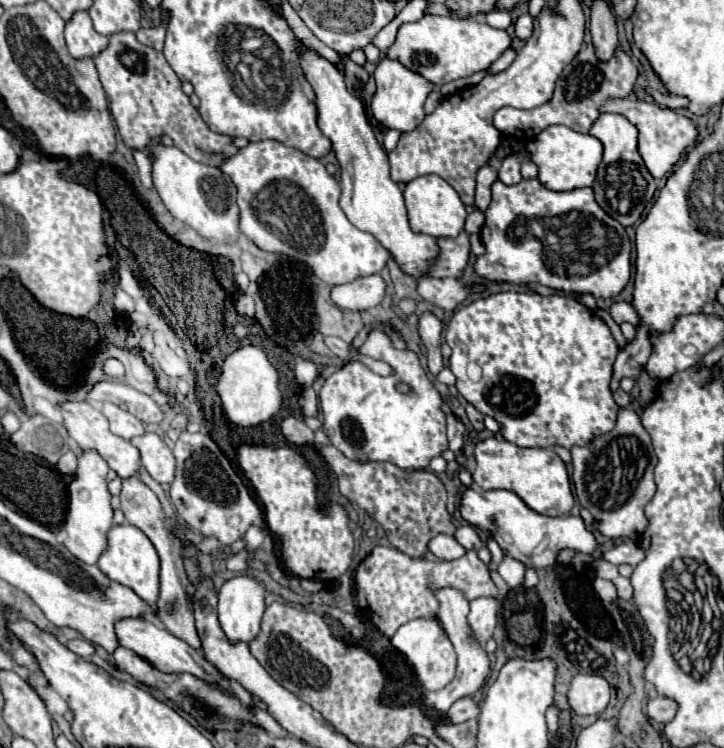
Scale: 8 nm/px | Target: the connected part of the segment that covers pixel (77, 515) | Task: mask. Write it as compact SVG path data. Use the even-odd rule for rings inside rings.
M82 449L82 453L78 455L76 475L68 485L68 491L70 491L70 503L68 503L68 515L66 515L68 539L64 541L64 545L74 557L90 565L94 565L98 557L104 553L106 533L112 527L112 507L110 507L106 473L108 473L108 465L104 465L104 459L94 449Z

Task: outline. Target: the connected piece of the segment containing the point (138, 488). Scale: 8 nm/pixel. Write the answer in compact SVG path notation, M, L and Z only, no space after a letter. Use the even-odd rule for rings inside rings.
M128 477L128 481L122 481L122 493L120 493L120 509L126 517L126 521L134 527L138 527L140 531L146 533L146 537L152 541L152 545L156 547L158 555L160 555L160 597L156 603L156 611L158 611L158 619L164 623L164 627L180 637L182 641L186 641L188 645L192 645L194 649L200 647L200 639L194 627L194 615L192 615L192 597L194 597L194 583L190 579L186 579L186 571L182 565L182 543L170 533L170 523L160 507L158 497L138 479L138 477Z

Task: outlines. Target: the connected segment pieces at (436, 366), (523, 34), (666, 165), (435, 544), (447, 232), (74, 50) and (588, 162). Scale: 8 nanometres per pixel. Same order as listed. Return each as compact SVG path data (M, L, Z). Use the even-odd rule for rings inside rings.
M424 313L420 317L420 321L418 321L418 329L420 329L420 337L422 337L424 345L426 345L428 369L436 377L444 369L442 355L440 355L440 331L442 331L442 325L432 313Z
M520 15L518 21L514 23L514 33L518 39L526 41L532 35L532 17L530 15Z
M629 97L616 98L606 101L600 111L608 111L608 113L622 113L624 117L628 117L640 131L638 135L638 151L644 159L644 165L648 167L648 171L652 173L654 179L662 179L686 153L688 147L694 147L698 141L698 127L694 125L692 119L678 115L674 109L666 109L660 107L658 103L646 103L642 100L633 102Z
M436 535L430 543L428 543L428 551L434 553L438 559L442 561L452 561L452 559L460 559L466 549L452 537L452 535Z
M424 175L408 181L404 189L404 201L408 209L410 227L414 233L426 233L434 237L456 237L464 229L464 221L466 221L464 203L442 177Z
M86 11L74 13L72 21L66 21L64 35L72 57L94 57L108 45L108 37L96 33Z
M552 125L544 129L526 145L526 151L528 151L528 157L538 165L538 181L552 191L590 187L596 179L596 169L602 163L600 139L588 133L578 133L564 125Z

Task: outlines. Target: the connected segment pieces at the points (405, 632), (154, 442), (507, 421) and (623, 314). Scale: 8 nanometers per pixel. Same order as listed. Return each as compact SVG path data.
M422 617L422 619L404 623L394 635L394 647L400 653L404 653L406 659L412 663L412 667L426 691L442 689L444 685L448 685L448 681L452 681L452 677L456 673L456 651L436 617Z
M156 433L132 437L130 443L140 451L142 467L152 475L154 481L158 483L174 481L174 455Z
M520 291L488 295L452 315L446 343L452 347L450 371L456 375L458 393L482 415L496 419L504 439L518 447L562 445L572 449L576 445L588 445L594 437L612 431L616 425L620 407L608 385L618 343L608 325L578 301Z
M614 303L610 307L610 313L612 313L616 323L622 323L622 321L628 321L632 325L638 323L638 315L636 315L636 311L634 311L634 307L630 303Z

